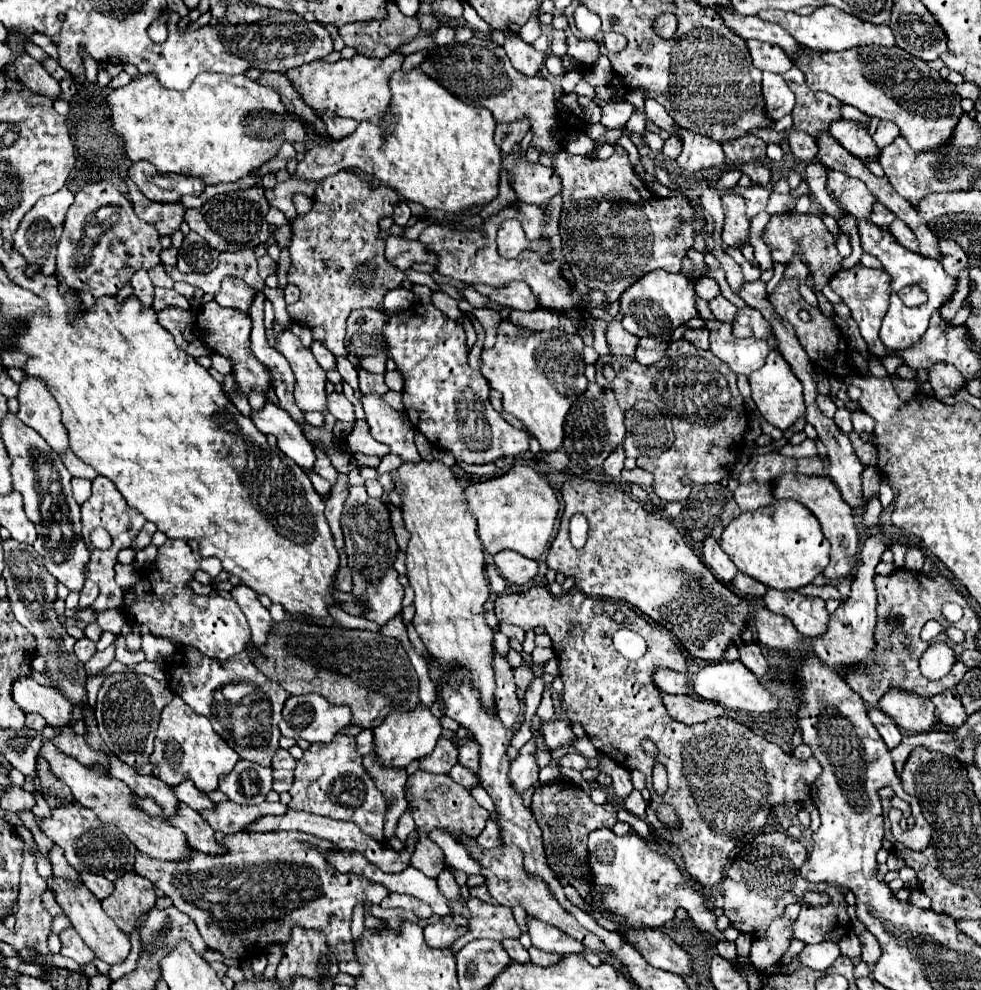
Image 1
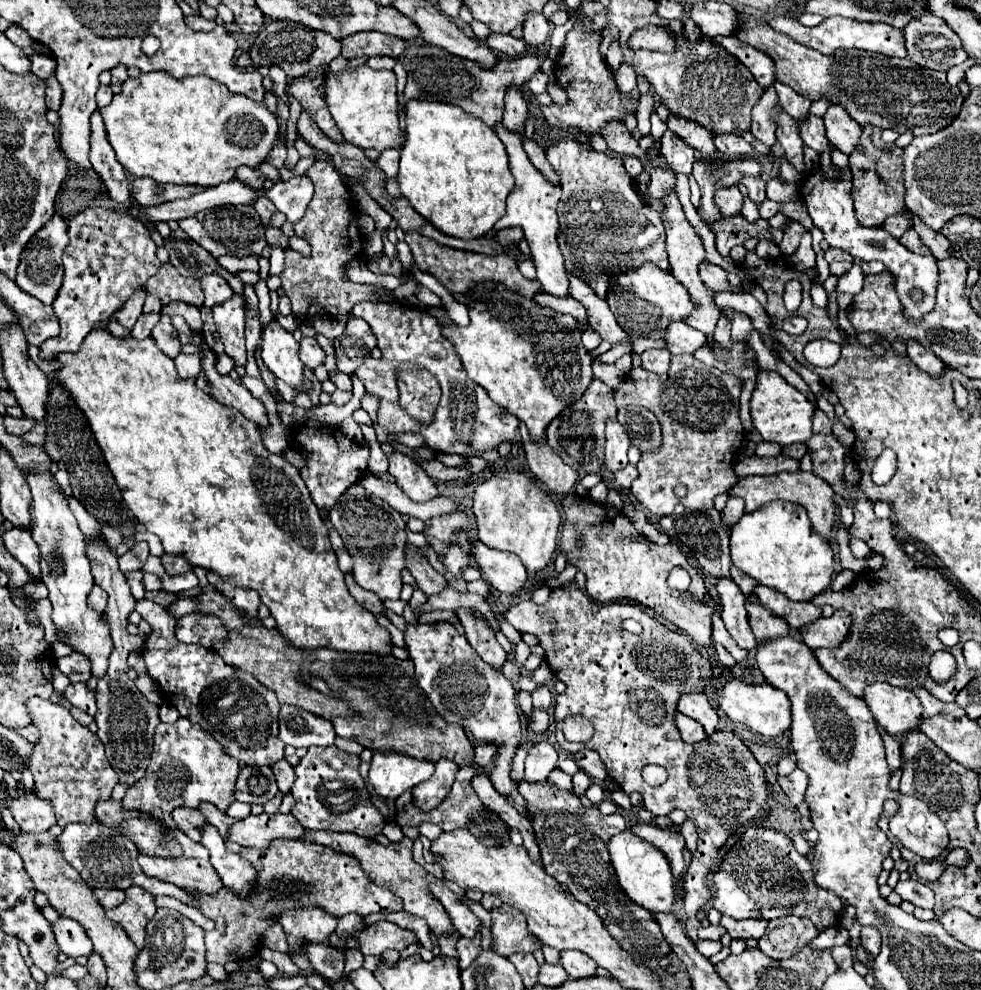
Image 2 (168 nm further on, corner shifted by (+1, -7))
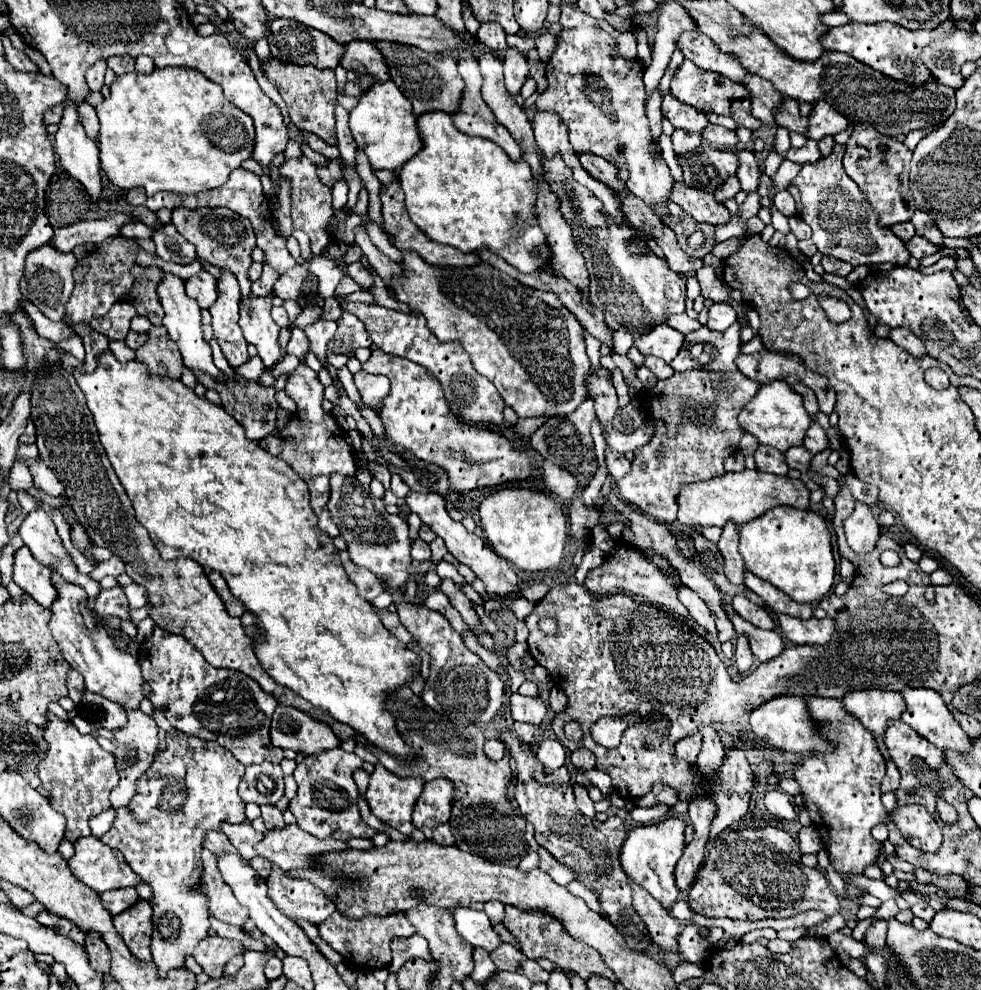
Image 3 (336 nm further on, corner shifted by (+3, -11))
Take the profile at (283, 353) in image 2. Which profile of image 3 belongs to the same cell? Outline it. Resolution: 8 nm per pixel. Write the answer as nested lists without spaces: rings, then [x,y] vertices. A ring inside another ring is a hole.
[[[249,294],[241,300],[239,308],[239,326],[249,344],[257,348],[259,358],[265,366],[273,366],[281,358],[279,350],[279,326],[271,318],[271,296],[253,296]]]

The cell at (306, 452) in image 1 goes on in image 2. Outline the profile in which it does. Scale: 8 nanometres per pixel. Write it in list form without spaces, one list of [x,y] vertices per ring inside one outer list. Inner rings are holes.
[[[211,350],[203,352],[201,366],[203,366],[209,382],[213,382],[211,396],[215,396],[215,400],[219,400],[219,404],[223,404],[227,408],[235,408],[245,418],[253,420],[259,426],[259,430],[265,430],[269,426],[267,410],[265,410],[263,402],[259,398],[255,398],[243,384],[233,382],[229,376],[219,376],[215,370],[215,354]]]

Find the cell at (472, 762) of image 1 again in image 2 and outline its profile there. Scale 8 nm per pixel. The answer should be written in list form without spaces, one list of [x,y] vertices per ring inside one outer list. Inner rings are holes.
[[[479,744],[479,746],[475,746],[475,766],[489,770],[495,752],[497,752],[497,748],[493,744],[487,744],[487,746]]]

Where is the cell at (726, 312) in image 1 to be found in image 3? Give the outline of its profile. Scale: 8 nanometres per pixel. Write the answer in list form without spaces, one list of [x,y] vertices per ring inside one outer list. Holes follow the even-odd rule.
[[[731,324],[725,332],[713,332],[707,326],[685,334],[681,352],[675,356],[671,366],[677,372],[691,368],[733,372],[737,370],[735,358],[741,354],[741,324]]]

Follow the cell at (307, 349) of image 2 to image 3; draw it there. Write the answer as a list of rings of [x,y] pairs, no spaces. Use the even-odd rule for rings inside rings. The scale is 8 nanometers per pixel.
[[[291,328],[291,338],[289,338],[289,344],[287,344],[287,352],[295,354],[303,362],[307,350],[309,350],[309,340],[305,340],[305,332],[299,330],[299,328]]]

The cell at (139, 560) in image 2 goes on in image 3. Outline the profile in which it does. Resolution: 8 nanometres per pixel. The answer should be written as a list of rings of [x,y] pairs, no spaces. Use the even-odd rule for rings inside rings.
[[[111,556],[109,560],[105,560],[105,562],[101,562],[101,564],[97,564],[95,566],[95,570],[91,572],[91,578],[93,580],[101,580],[101,578],[105,578],[105,576],[119,576],[119,574],[123,574],[125,572],[125,568],[123,568],[123,562],[117,558],[117,556]]]

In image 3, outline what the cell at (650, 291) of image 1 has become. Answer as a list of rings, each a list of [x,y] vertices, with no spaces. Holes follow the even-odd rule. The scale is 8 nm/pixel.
[[[539,146],[537,154],[541,156],[543,164],[541,180],[547,182],[551,190],[557,190],[561,214],[569,222],[569,228],[577,242],[577,250],[583,254],[587,270],[593,272],[589,280],[589,300],[595,308],[605,312],[605,322],[609,324],[609,328],[647,332],[649,328],[665,322],[669,314],[685,312],[687,276],[679,276],[669,270],[667,262],[651,250],[629,252],[625,244],[637,240],[637,232],[631,230],[627,224],[617,224],[609,214],[601,212],[601,200],[597,200],[587,188],[581,188],[573,180],[571,168],[567,168],[561,156],[545,160]]]

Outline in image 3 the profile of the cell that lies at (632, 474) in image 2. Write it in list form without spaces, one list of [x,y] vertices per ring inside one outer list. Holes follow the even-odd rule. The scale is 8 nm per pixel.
[[[609,448],[605,450],[605,464],[607,464],[607,470],[613,476],[613,480],[619,480],[621,476],[625,476],[625,472],[629,472],[629,468],[631,468],[631,462],[623,454],[617,456],[617,452],[609,452]]]

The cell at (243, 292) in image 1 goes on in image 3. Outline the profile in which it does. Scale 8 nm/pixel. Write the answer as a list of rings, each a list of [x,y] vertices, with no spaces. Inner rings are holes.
[[[199,272],[185,280],[185,294],[197,300],[199,308],[209,308],[217,300],[217,280],[207,272]]]

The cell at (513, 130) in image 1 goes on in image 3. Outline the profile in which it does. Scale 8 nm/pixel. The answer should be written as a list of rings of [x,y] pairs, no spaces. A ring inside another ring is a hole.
[[[507,48],[505,56],[503,56],[503,66],[505,66],[505,86],[515,96],[515,94],[519,94],[527,74],[529,74],[527,58],[517,48]]]

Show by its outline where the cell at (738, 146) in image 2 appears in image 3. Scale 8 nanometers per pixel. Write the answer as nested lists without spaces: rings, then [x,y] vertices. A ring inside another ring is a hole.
[[[707,124],[705,132],[703,132],[703,142],[713,146],[713,148],[721,148],[721,146],[737,146],[737,136],[735,132],[727,130],[725,126],[717,126],[717,124]]]

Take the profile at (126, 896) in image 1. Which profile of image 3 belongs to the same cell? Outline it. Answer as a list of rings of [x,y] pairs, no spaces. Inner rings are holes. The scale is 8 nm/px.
[[[139,900],[129,910],[113,916],[113,924],[121,934],[121,938],[125,940],[129,952],[143,962],[151,960],[151,950],[149,950],[153,934],[151,914],[153,908],[149,906],[149,900]]]

